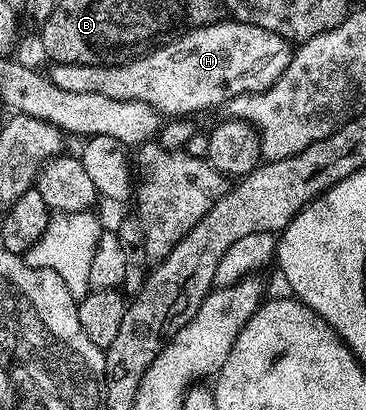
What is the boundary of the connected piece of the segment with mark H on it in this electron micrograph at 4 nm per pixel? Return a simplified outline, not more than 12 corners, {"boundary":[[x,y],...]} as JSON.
{"boundary":[[234,19],[135,61],[52,64],[65,91],[187,117],[267,90],[290,44]]}

